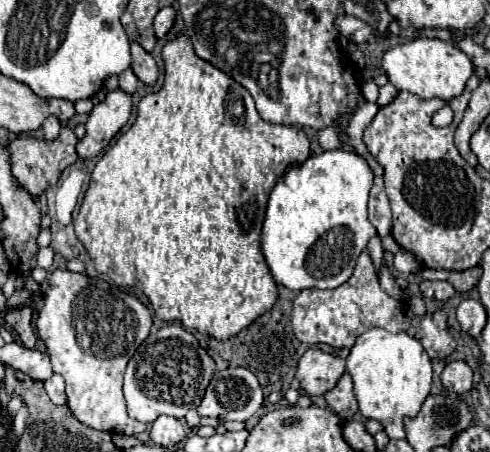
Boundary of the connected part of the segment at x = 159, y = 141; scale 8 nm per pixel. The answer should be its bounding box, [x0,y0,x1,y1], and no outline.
[74,35,310,341]

